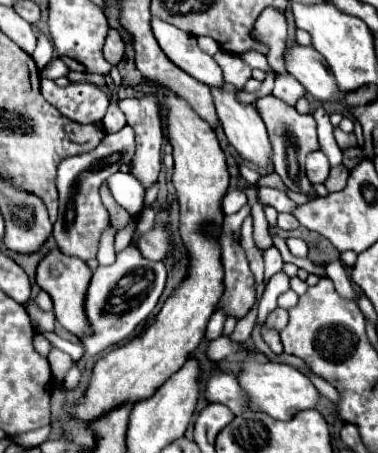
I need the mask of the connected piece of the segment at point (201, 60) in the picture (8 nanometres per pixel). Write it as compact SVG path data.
M153 17L151 19L151 29L153 35L163 49L163 53L185 73L195 77L197 81L213 87L213 85L223 85L225 77L221 67L215 63L215 59L207 53L203 53L197 47L197 41L189 33L181 33L181 29Z

